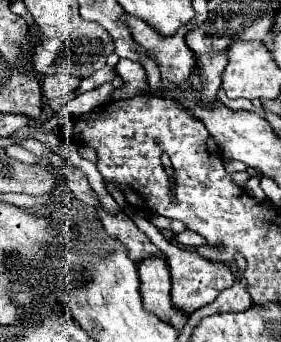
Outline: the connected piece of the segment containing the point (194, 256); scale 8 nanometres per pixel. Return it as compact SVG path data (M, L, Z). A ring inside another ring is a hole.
M134 213L132 219L138 225L138 229L142 233L146 233L148 239L166 255L166 261L168 261L170 273L172 273L172 301L174 301L174 307L180 307L182 311L192 313L198 307L212 303L218 297L220 291L224 291L224 289L234 285L236 277L226 277L226 275L232 275L232 271L226 269L226 265L222 261L216 263L216 261L206 259L204 255L200 255L196 249L184 249L184 247L178 247L178 245L170 243L164 237L164 233L156 225L148 223L148 219L142 213Z

